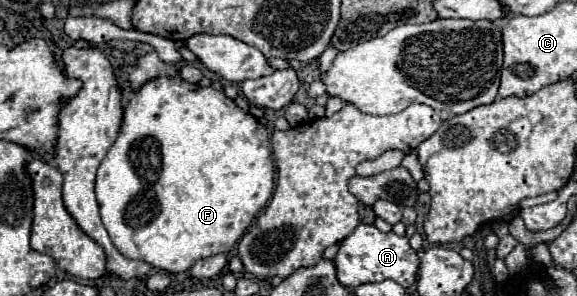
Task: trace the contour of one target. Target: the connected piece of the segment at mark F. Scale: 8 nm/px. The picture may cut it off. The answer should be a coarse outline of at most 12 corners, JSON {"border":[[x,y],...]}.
{"border":[[180,75],[132,95],[98,167],[122,255],[228,253],[274,189],[270,137]]}

